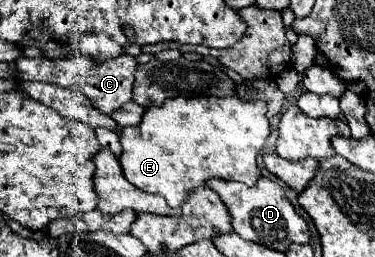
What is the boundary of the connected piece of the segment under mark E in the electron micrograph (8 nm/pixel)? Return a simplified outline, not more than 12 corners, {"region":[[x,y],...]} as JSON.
{"region":[[174,97],[122,129],[134,187],[180,207],[256,185],[266,103]]}

